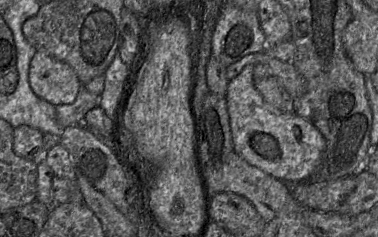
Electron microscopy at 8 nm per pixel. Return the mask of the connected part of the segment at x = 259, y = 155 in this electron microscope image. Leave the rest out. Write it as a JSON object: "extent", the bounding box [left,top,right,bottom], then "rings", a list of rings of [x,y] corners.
{"extent":[225,64,326,185],"rings":[[[252,64],[246,65],[238,76],[229,80],[225,94],[234,151],[249,164],[289,185],[307,181],[321,162],[326,140],[310,121],[295,112],[281,112],[263,99],[254,85],[254,67]]]}

